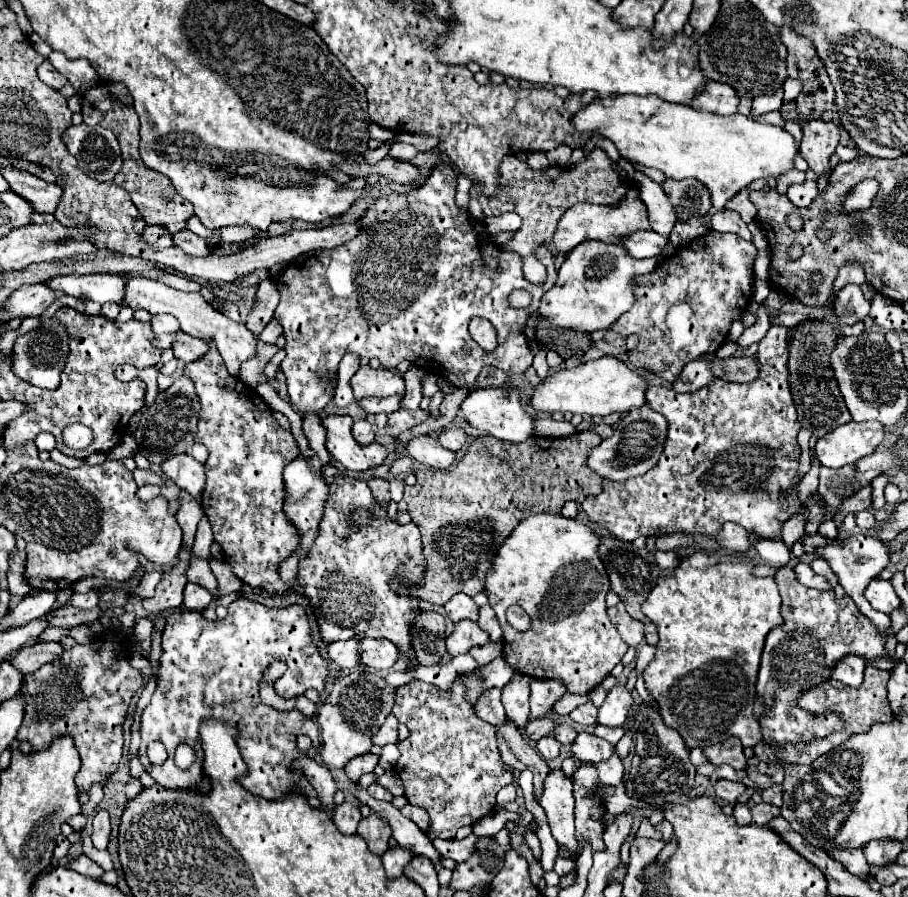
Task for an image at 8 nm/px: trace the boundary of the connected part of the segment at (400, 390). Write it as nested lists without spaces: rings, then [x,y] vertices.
[[[360,367],[352,377],[354,397],[390,397],[390,395],[406,395],[406,381],[400,373],[388,369],[370,369]]]

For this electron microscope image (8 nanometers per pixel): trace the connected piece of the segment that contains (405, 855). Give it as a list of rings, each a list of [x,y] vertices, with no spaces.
[[[402,847],[388,849],[388,851],[382,855],[382,863],[384,863],[386,875],[392,877],[392,879],[402,877],[402,871],[404,871],[406,863],[410,863],[410,859],[412,859],[412,853],[410,853],[408,849],[402,849]]]

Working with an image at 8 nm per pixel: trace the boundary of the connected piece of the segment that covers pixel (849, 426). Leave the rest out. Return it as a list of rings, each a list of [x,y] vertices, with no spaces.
[[[850,421],[818,439],[816,455],[822,465],[838,469],[874,453],[884,435],[886,431],[878,421]]]

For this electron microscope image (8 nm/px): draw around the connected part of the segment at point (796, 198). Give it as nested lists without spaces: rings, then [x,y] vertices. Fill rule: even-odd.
[[[804,181],[802,185],[790,185],[786,195],[796,207],[808,207],[814,201],[814,197],[818,195],[818,189],[816,189],[814,181]]]

